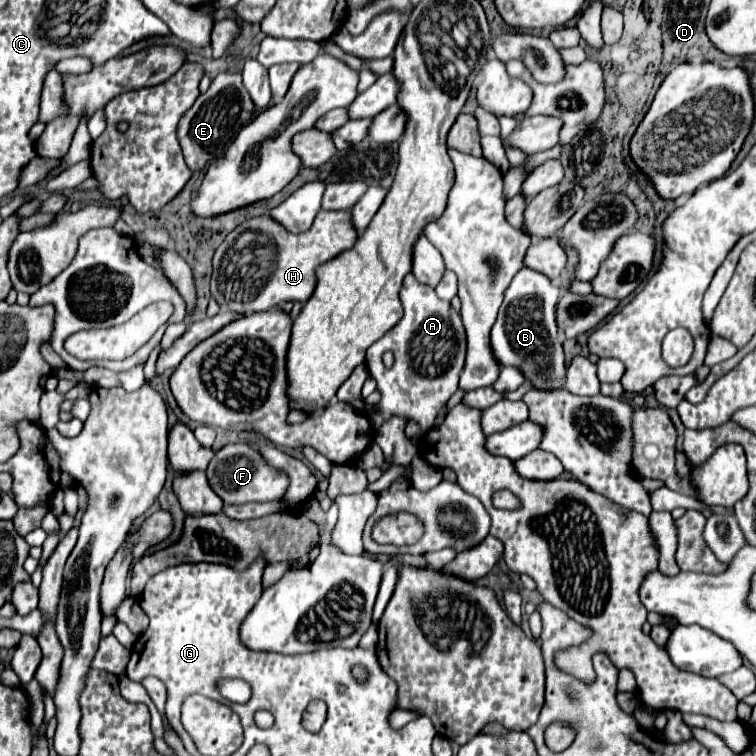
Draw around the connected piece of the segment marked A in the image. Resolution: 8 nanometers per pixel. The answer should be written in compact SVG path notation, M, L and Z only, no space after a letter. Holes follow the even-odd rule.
M407 275L403 281L399 297L405 309L403 319L367 349L365 363L381 391L377 411L367 413L367 417L377 429L391 415L401 415L415 419L425 433L433 427L437 411L449 401L459 385L459 371L463 369L465 359L465 331L457 311L453 311L449 303L443 303L431 287L419 283L413 275ZM387 351L395 355L391 367L383 365L383 353Z

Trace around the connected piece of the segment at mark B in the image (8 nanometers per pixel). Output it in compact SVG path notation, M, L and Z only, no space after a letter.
M523 267L505 291L499 317L491 329L491 347L499 363L523 367L523 371L527 371L527 381L537 389L561 387L559 381L565 377L563 343L555 321L559 295L561 291L551 283L551 279L547 279L547 275Z

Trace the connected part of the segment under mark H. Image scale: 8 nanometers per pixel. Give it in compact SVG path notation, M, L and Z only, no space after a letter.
M319 211L315 223L305 233L289 233L281 223L271 219L269 215L259 215L243 221L235 227L225 241L215 249L213 255L213 277L211 277L211 295L225 311L233 313L251 313L251 311L267 311L285 301L301 301L305 303L317 285L315 269L339 255L341 251L353 247L357 241L357 231L351 223L351 211Z

